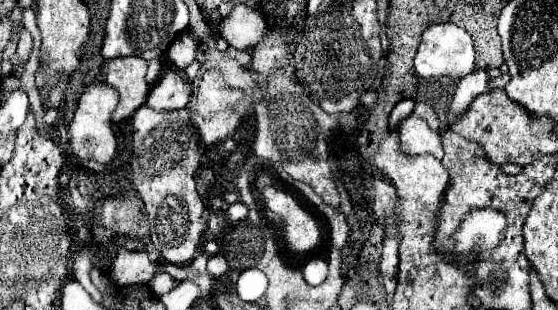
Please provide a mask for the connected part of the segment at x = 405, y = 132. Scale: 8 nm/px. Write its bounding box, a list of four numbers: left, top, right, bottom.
[399,117,443,157]

